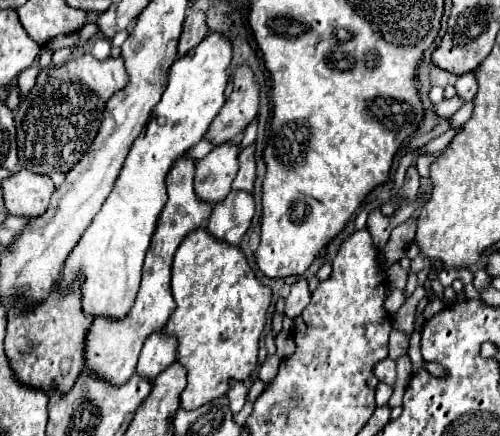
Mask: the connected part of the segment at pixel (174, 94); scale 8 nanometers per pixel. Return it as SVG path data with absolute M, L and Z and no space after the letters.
M208 34L184 58L178 58L172 64L170 74L168 74L168 86L162 94L162 100L154 108L152 118L148 120L148 124L144 126L140 136L134 140L134 144L126 156L126 162L120 170L120 176L114 184L114 190L110 192L110 196L102 204L100 212L96 214L96 218L92 220L92 224L88 226L88 230L84 232L80 242L68 254L66 264L62 268L62 276L60 276L60 290L66 294L74 280L82 280L82 284L80 284L82 310L90 318L106 316L112 320L120 320L132 308L132 302L134 302L138 286L140 286L140 272L142 272L144 256L150 246L152 234L156 230L158 216L166 204L164 178L166 178L168 170L172 168L172 164L202 140L208 126L212 124L212 120L216 118L216 114L224 106L224 88L228 84L226 70L230 66L230 58L232 58L230 42L222 34Z

